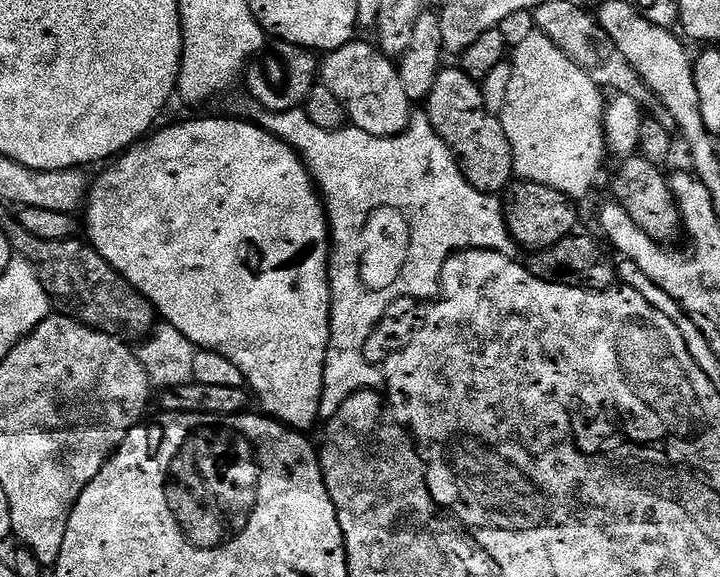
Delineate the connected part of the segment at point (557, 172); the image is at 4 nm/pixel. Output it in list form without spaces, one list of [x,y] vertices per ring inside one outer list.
[[[539,30],[533,31],[533,33],[533,36],[526,37],[517,48],[515,45],[514,51],[511,53],[510,63],[512,65],[512,77],[510,78],[510,91],[506,94],[504,109],[498,113],[502,126],[506,130],[506,138],[512,147],[512,170],[520,180],[529,180],[535,184],[550,186],[554,190],[561,192],[564,196],[567,196],[569,200],[580,202],[583,196],[591,194],[592,187],[596,184],[596,175],[599,174],[600,167],[604,164],[604,156],[606,157],[606,141],[604,138],[606,96],[602,89],[597,86],[565,52],[560,50],[548,36]]]

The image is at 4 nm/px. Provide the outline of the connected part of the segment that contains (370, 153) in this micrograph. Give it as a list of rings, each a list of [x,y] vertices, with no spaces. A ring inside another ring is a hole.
[[[252,102],[249,105],[247,115],[255,123],[296,149],[313,181],[318,182],[318,190],[326,205],[330,229],[328,279],[335,296],[332,326],[336,337],[329,344],[326,354],[320,414],[324,418],[335,416],[346,398],[355,392],[371,390],[381,371],[366,358],[365,337],[355,336],[348,332],[348,328],[361,324],[365,330],[374,329],[387,308],[404,297],[420,301],[439,297],[443,266],[453,253],[463,249],[488,249],[515,257],[518,245],[508,229],[501,197],[479,192],[464,177],[464,169],[453,154],[452,147],[437,134],[427,115],[413,115],[402,134],[375,136],[355,126],[332,128],[327,132],[322,125],[315,124],[300,106],[291,112],[268,112],[261,104]]]

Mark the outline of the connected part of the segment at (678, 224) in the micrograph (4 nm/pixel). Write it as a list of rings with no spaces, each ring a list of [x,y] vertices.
[[[635,155],[619,161],[616,168],[616,177],[612,180],[612,192],[617,201],[623,204],[624,209],[634,218],[636,225],[650,238],[661,242],[672,242],[676,235],[681,235],[682,221],[680,206],[676,203],[676,195],[672,193],[669,177],[664,177],[664,172],[659,163],[647,160],[645,156]]]

